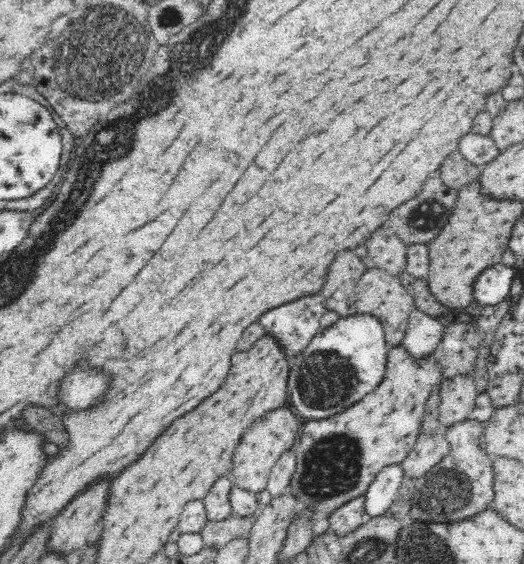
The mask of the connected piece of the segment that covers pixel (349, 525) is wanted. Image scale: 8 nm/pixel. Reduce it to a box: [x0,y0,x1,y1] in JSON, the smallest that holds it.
[329,495,372,536]

